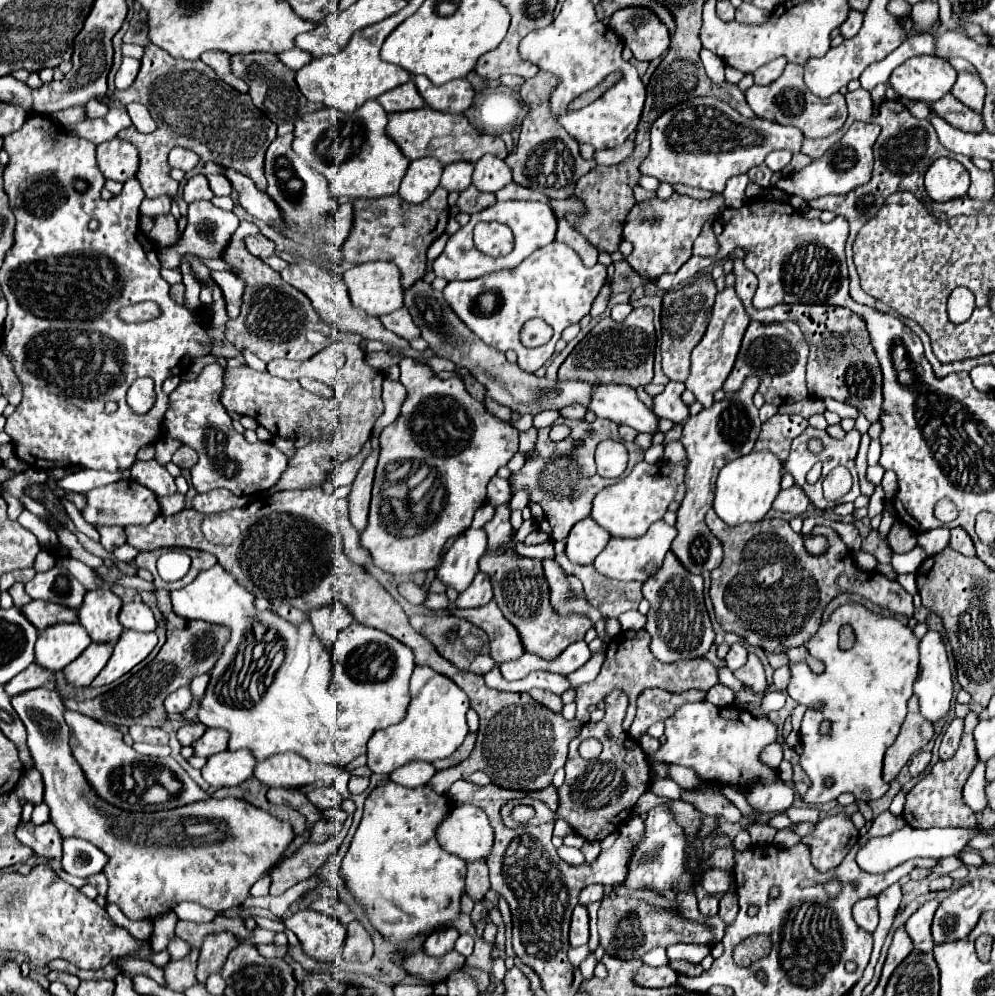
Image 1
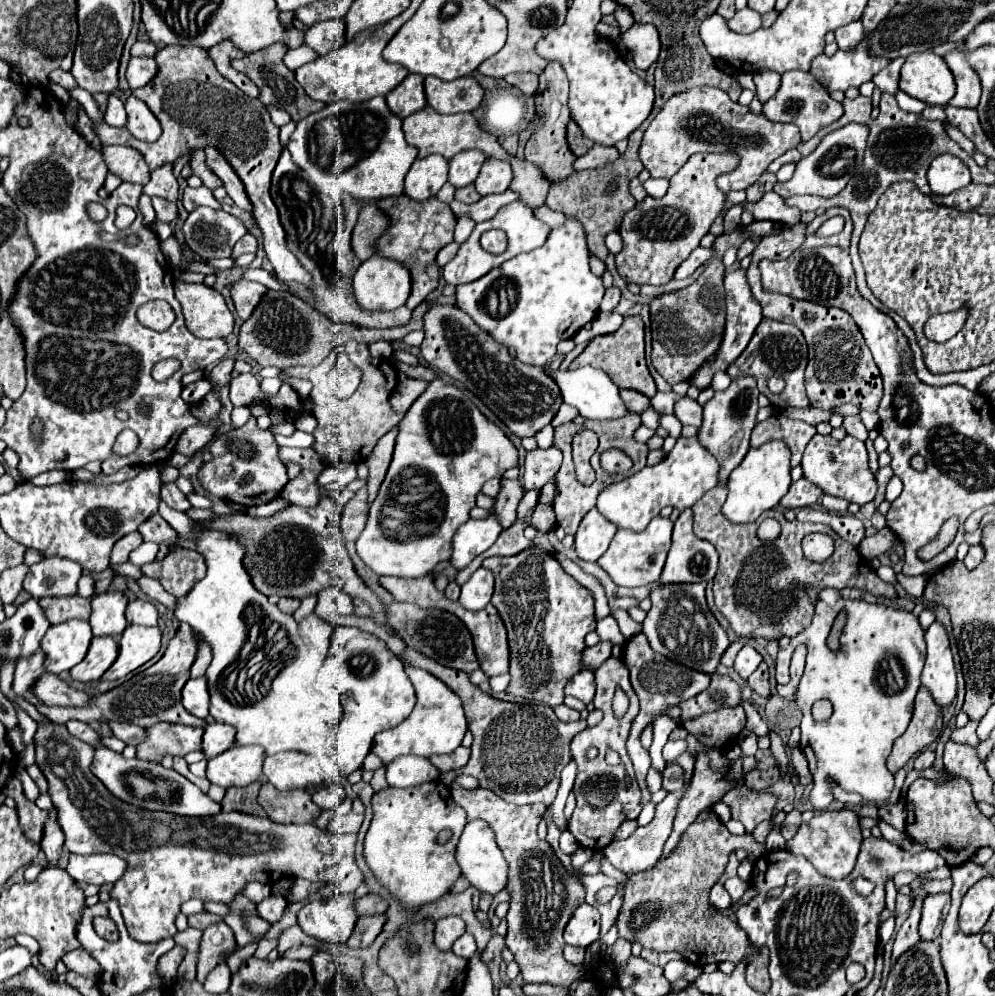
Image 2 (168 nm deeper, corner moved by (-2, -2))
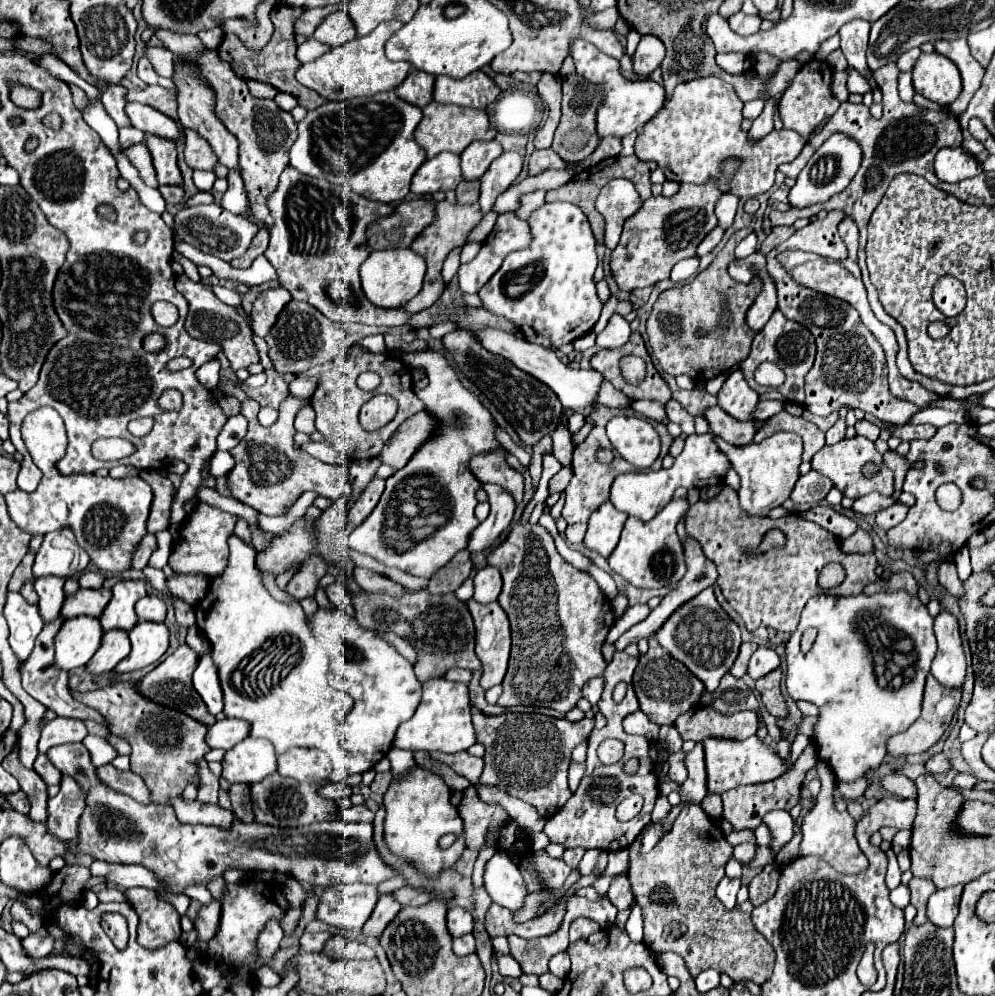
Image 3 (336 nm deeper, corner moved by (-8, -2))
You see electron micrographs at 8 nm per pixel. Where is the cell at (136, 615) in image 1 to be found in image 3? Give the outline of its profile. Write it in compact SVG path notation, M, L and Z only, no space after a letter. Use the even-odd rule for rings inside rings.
M146 595L136 603L136 613L140 621L164 621L166 619L166 603L156 595Z

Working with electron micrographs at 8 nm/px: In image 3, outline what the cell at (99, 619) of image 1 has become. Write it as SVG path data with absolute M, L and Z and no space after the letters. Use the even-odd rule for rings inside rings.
M118 581L112 587L112 599L100 617L102 629L104 631L110 631L110 629L130 631L138 621L134 613L134 603L144 595L146 595L144 581Z

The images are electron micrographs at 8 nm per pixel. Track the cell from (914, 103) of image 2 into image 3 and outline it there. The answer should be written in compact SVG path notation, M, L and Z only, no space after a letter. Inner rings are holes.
M902 71L900 77L898 77L898 91L900 91L900 97L906 99L908 103L912 103L912 97L914 97L914 87L912 87L912 71Z

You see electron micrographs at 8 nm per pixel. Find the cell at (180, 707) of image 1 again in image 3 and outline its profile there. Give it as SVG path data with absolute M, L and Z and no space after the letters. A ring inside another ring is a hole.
M204 653L198 661L198 667L194 671L194 689L200 693L212 715L218 715L222 711L222 687L210 653Z

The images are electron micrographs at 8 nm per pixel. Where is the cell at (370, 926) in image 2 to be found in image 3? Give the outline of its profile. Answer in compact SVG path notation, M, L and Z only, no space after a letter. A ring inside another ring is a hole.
M386 893L386 895L380 895L378 903L376 903L376 909L372 911L370 919L364 923L362 927L362 933L364 935L374 935L374 937L380 937L382 931L386 929L386 925L396 917L396 913L402 909L402 905L394 899L392 893Z

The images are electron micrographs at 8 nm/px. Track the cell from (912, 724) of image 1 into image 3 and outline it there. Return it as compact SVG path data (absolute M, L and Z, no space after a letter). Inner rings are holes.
M928 675L926 679L926 689L924 689L924 703L922 703L922 713L920 717L914 721L914 725L910 725L910 729L896 733L888 739L888 753L898 757L898 755L910 755L910 753L922 753L926 749L930 749L940 737L942 733L948 729L956 709L960 707L960 697L962 697L962 687L954 687L948 689L944 685L940 685L934 675Z

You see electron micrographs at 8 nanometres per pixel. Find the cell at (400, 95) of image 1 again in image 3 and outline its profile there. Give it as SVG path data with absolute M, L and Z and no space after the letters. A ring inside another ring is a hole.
M412 69L402 85L396 87L396 95L416 107L424 107L434 99L434 75Z

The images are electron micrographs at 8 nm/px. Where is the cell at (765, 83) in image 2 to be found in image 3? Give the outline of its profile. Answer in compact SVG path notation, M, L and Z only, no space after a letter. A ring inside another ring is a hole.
M768 99L762 115L752 123L752 129L748 131L748 139L752 143L756 143L758 139L766 137L774 129L774 123L772 123L772 119L774 119L774 107L776 107L776 101L774 99Z

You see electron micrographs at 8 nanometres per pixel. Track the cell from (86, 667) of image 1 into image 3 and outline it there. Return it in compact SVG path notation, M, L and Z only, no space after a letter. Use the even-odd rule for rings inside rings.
M122 629L106 631L102 637L102 647L98 649L98 655L94 655L94 659L90 659L86 669L94 675L112 671L128 653L130 653L128 633Z

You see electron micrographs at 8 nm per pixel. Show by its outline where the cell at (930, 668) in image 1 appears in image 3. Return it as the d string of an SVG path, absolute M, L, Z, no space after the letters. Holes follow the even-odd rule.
M940 611L934 619L934 633L938 639L938 653L932 661L930 673L944 687L958 687L966 677L966 655L962 649L958 619L950 611Z

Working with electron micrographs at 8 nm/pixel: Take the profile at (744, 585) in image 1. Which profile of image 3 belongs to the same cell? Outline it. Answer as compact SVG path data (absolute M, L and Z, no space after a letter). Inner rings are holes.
M728 485L710 503L694 503L686 513L686 531L702 545L702 553L718 569L718 585L726 601L740 613L748 631L756 627L772 627L776 631L794 633L800 613L810 597L820 593L842 597L858 595L862 589L878 581L874 573L876 555L842 555L838 551L840 539L830 535L826 529L802 519L800 515L786 515L780 519L748 515L738 505L738 495ZM770 529L780 529L786 535L786 543L778 549L770 549L764 555L746 555L744 549L754 549ZM828 563L842 563L846 569L846 579L840 587L822 591L818 587L818 573Z

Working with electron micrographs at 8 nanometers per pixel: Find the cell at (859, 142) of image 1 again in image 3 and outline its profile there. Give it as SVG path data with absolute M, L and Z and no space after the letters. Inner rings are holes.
M832 135L820 149L816 149L812 159L800 171L796 185L790 189L790 195L788 195L790 205L802 209L802 207L808 207L814 203L824 203L832 195L844 191L850 185L850 181L854 179L854 175L860 167L860 161L862 161L862 151L852 139L846 139L844 135Z

